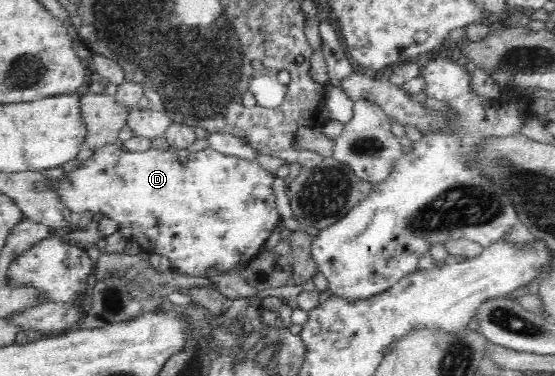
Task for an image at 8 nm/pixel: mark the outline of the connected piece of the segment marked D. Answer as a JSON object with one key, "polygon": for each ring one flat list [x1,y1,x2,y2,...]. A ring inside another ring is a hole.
{"polygon":[[106,144,100,147,100,149,94,150,92,157,81,161,81,165,77,169,65,173,62,179,56,180,56,186,58,186,60,194,62,194,64,204,66,204,72,212,80,214,86,211,90,211,93,214,96,212,103,213,105,217,118,221,120,224,120,233,128,240,134,240,136,243,139,243,142,253,146,255,152,253,166,255,171,263,171,267,174,267,176,272,182,271,182,273,188,273,188,275,194,277,204,278,206,269,210,266,215,267,218,273,228,273,228,271,234,271,234,269,239,270,260,253,260,249,264,247,264,243,268,241,268,237,272,235,272,231,281,223,278,203,276,203,276,195,274,195,274,189,271,188,276,177,276,173,272,175,258,163,258,160,239,158,232,154,224,154,211,148,190,152,189,161,183,165,178,158,178,154,170,153,169,150,164,151,162,149,148,148,143,152,130,152,124,147,118,148,116,144]]}

